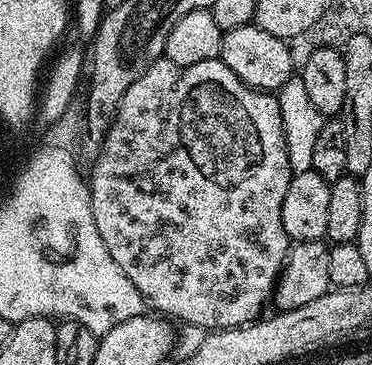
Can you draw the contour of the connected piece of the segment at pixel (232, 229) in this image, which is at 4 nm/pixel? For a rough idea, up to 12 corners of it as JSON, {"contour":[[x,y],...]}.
{"contour":[[128,85],[88,182],[155,312],[244,327],[292,246],[277,94]]}

